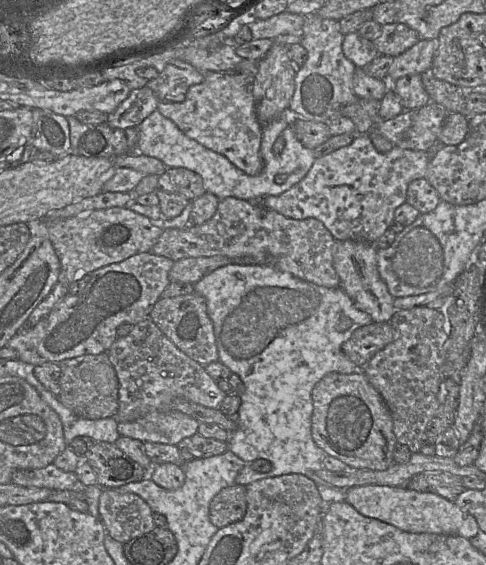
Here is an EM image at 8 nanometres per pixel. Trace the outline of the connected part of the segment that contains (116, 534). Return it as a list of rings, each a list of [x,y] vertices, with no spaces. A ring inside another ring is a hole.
[[[105,488],[99,497],[98,510],[107,533],[122,544],[156,527],[150,506],[134,493]]]

